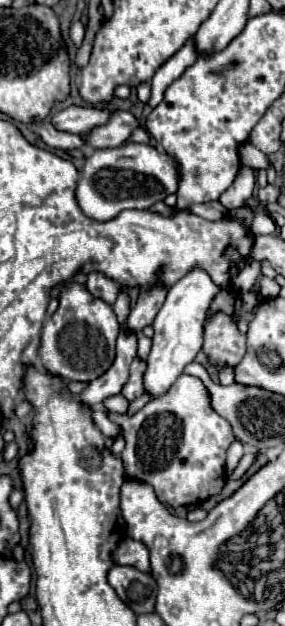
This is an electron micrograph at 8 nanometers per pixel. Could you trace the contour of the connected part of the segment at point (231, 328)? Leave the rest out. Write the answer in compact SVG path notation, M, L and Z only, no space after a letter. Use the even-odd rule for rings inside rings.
M216 314L204 326L204 352L220 368L222 364L236 366L246 350L246 336L236 328L236 322L226 314Z

